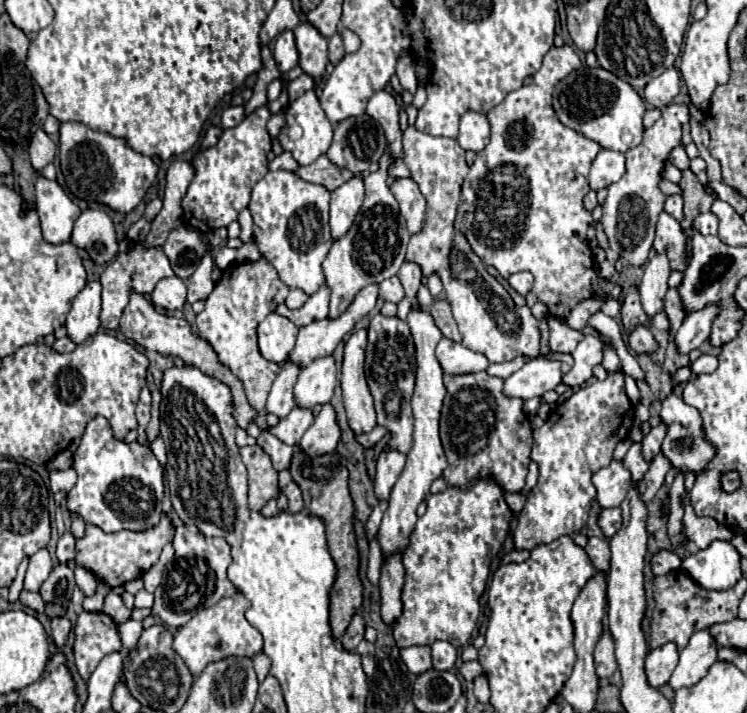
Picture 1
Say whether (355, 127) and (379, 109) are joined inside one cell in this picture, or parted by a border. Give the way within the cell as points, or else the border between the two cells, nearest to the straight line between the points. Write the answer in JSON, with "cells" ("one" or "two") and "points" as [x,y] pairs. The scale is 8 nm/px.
{"cells":"two","points":[[366,113],[369,114],[371,118],[374,118],[383,127],[387,151]]}

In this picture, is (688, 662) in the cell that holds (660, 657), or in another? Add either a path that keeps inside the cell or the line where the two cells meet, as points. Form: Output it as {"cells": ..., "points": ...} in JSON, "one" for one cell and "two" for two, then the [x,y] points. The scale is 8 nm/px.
{"cells":"two","points":[[668,684],[671,674],[673,674],[675,668],[677,667],[680,651]]}

